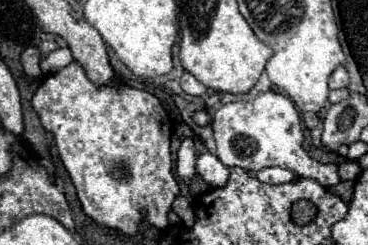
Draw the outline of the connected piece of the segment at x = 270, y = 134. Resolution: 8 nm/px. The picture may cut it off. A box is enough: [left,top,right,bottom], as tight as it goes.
[213,90,339,188]

